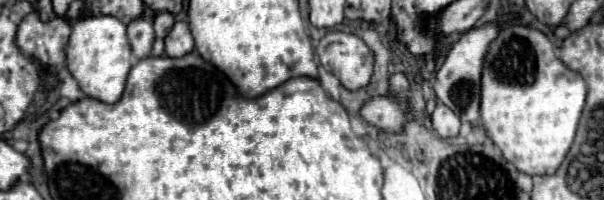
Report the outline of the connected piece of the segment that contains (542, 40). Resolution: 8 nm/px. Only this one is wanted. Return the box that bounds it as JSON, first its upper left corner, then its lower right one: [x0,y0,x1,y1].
[480,24,586,174]

